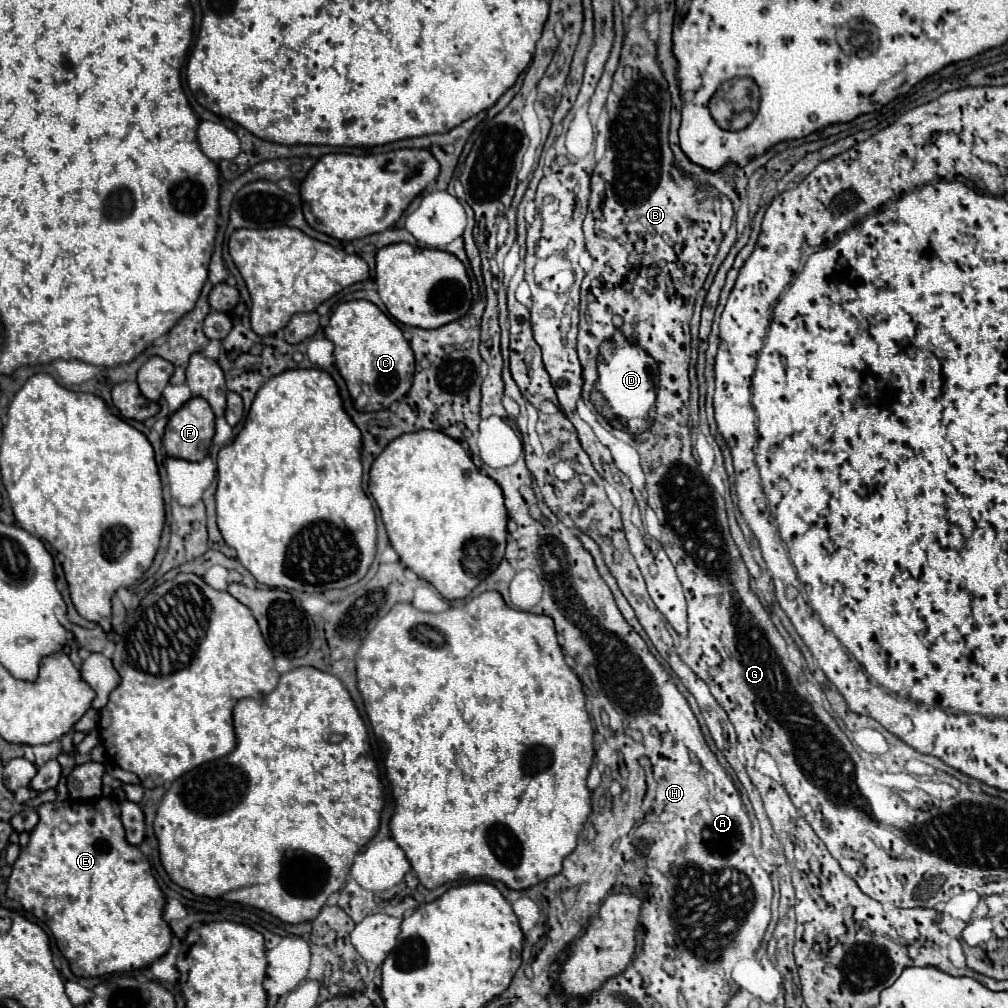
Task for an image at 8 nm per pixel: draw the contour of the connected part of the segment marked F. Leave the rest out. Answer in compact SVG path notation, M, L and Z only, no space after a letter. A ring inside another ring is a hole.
M190 398L170 416L164 432L164 448L170 458L200 462L208 456L214 436L214 412L204 398Z

